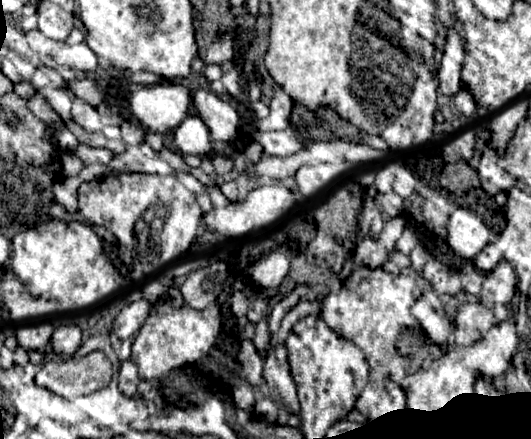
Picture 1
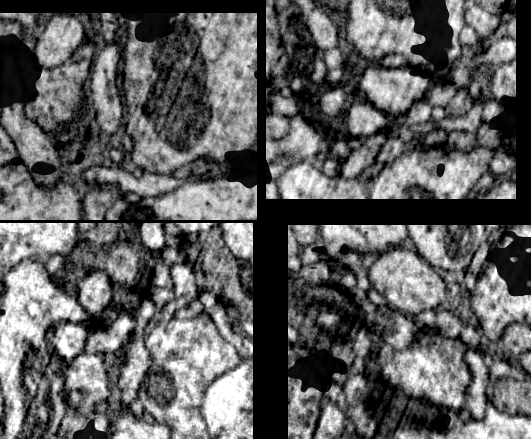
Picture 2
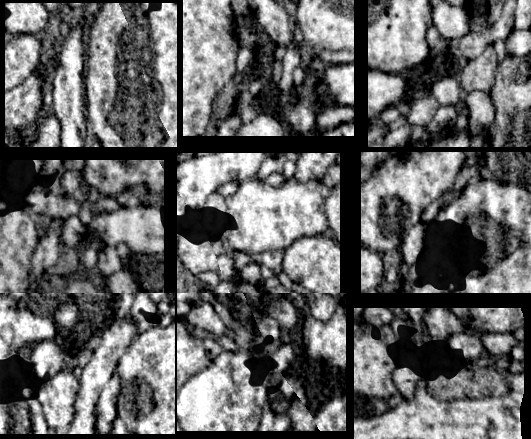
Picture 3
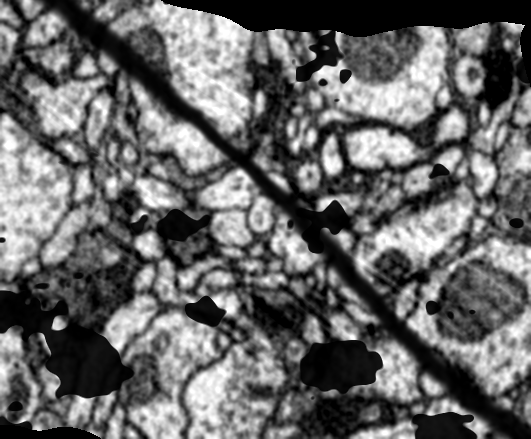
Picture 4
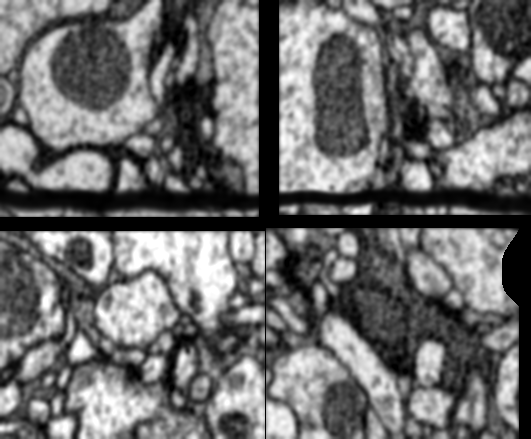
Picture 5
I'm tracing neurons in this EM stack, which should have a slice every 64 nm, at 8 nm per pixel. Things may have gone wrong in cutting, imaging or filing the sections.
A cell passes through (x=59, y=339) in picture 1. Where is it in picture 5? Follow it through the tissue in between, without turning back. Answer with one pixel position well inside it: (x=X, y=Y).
(x=4, y=401)

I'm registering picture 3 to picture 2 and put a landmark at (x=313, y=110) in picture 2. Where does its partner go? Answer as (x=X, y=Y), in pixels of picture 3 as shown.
(x=276, y=108)

